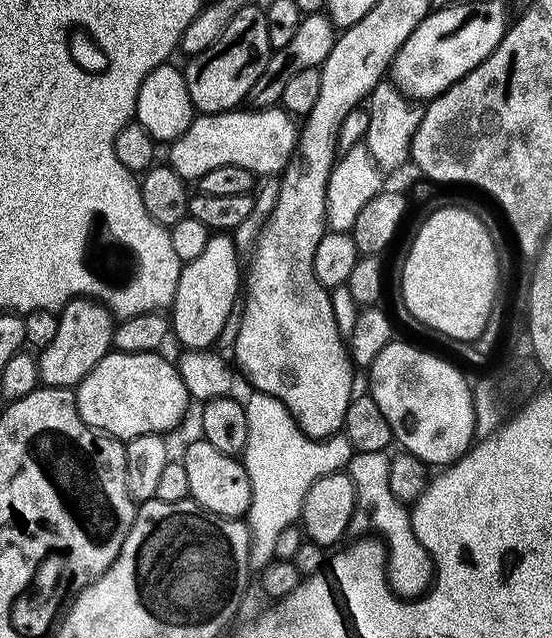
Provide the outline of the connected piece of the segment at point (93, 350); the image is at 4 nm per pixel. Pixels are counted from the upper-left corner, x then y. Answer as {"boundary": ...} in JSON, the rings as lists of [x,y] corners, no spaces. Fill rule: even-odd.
{"boundary":[[[76,299],[67,302],[59,313],[57,335],[38,354],[39,379],[44,386],[53,389],[71,389],[97,367],[97,363],[107,353],[112,352],[111,335],[113,317],[106,308],[91,299]]]}

